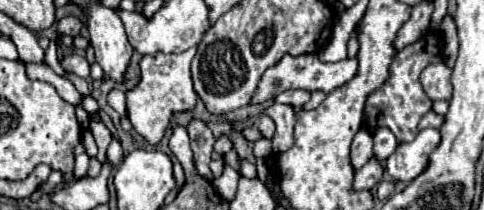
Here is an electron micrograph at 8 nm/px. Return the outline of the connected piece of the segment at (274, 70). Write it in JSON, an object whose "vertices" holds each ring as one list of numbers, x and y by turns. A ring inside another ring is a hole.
{"vertices":[[284,54,274,66,270,66,262,74,260,84,258,84,250,104,262,104,266,100,274,100,278,94,282,94,286,90,308,90,308,92,322,90,324,94,330,94,334,88,346,84,356,74,356,68,358,68,356,60,342,60,342,62,338,62,338,66,334,66,334,64,322,62,318,58,318,54,300,54,300,56]]}

